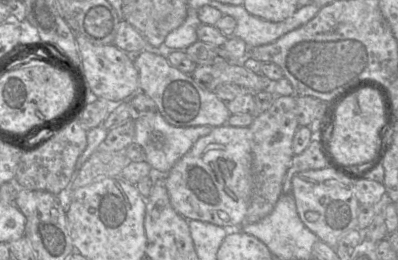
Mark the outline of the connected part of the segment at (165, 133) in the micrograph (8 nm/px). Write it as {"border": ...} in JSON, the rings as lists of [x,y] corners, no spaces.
{"border":[[[156,111],[135,120],[134,143],[140,145],[146,162],[157,175],[167,175],[195,142],[213,127],[175,127]]]}

